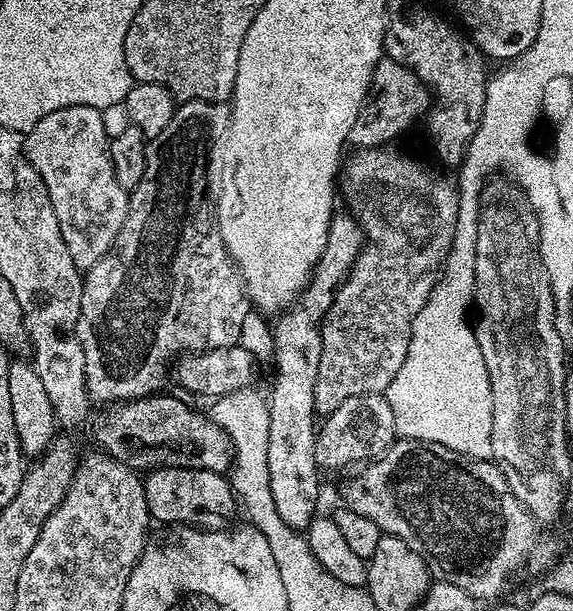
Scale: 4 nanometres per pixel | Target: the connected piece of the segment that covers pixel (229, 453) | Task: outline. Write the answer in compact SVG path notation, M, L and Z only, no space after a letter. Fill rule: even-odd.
M167 394L145 396L139 400L127 400L112 404L101 409L102 413L95 415L94 440L99 449L107 455L127 464L135 470L148 470L155 467L199 468L212 474L229 473L234 459L234 447L230 445L228 434L222 427L211 420L205 411L193 412L182 400Z

